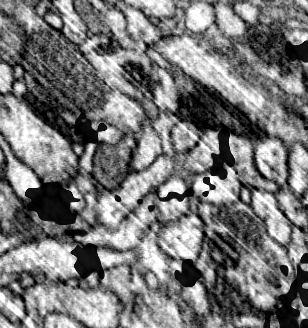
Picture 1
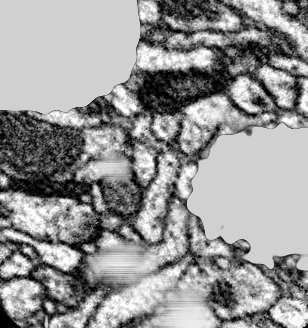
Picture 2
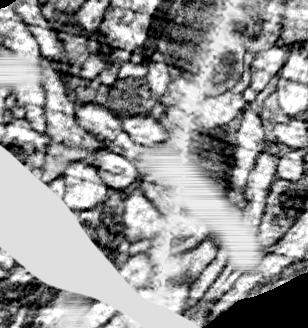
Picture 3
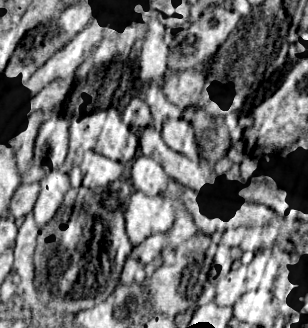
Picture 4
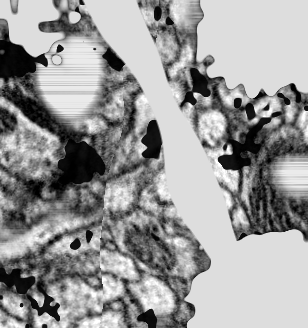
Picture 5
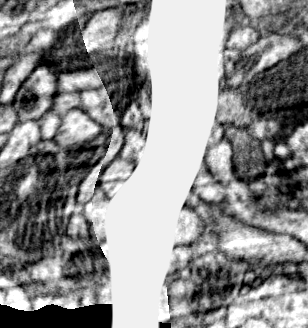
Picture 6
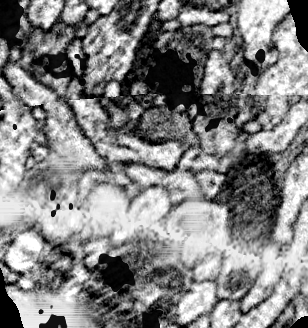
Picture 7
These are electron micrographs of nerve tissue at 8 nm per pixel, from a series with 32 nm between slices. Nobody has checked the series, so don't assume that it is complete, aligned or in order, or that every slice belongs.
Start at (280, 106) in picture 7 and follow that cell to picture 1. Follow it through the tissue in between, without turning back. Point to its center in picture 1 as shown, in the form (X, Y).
(142, 29)

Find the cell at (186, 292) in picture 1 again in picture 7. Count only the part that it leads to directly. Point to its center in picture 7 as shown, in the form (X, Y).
(95, 251)

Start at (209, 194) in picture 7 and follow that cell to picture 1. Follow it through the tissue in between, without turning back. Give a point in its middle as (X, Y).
(185, 137)

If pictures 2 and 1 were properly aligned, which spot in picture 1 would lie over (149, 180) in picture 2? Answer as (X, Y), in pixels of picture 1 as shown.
(139, 170)

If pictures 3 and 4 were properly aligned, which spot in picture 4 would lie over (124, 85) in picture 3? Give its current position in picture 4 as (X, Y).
(223, 142)

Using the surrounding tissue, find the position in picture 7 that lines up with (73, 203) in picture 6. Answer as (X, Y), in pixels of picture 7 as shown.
(116, 250)

